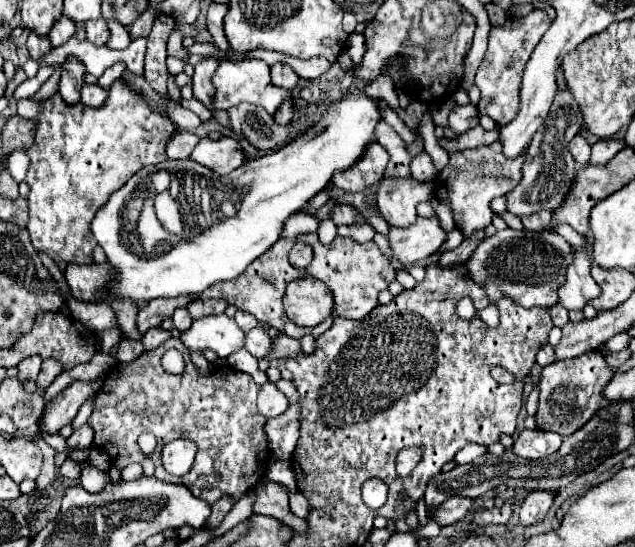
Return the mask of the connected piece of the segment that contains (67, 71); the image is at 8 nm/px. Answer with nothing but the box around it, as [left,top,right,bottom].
[59,56,85,104]

